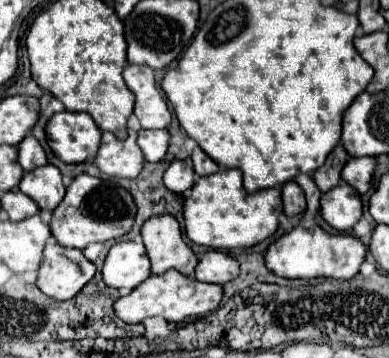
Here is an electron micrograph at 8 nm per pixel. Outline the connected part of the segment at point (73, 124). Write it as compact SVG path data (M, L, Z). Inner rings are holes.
M61 111L47 125L45 135L51 151L65 163L83 163L95 157L101 131L87 113Z

